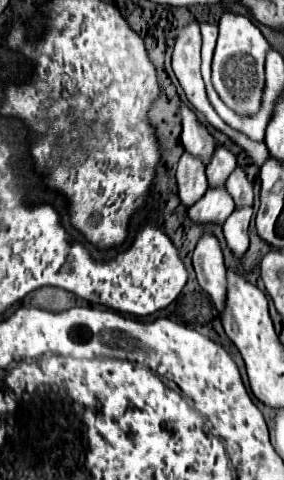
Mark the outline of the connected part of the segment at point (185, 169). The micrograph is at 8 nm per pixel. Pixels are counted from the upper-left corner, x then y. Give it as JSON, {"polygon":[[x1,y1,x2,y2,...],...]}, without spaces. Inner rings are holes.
{"polygon":[[183,152,179,164,177,164,177,184,179,184,179,198,189,208,193,202,197,202,205,190,207,190,207,176,205,166,199,162,199,158,191,158,191,154]]}

